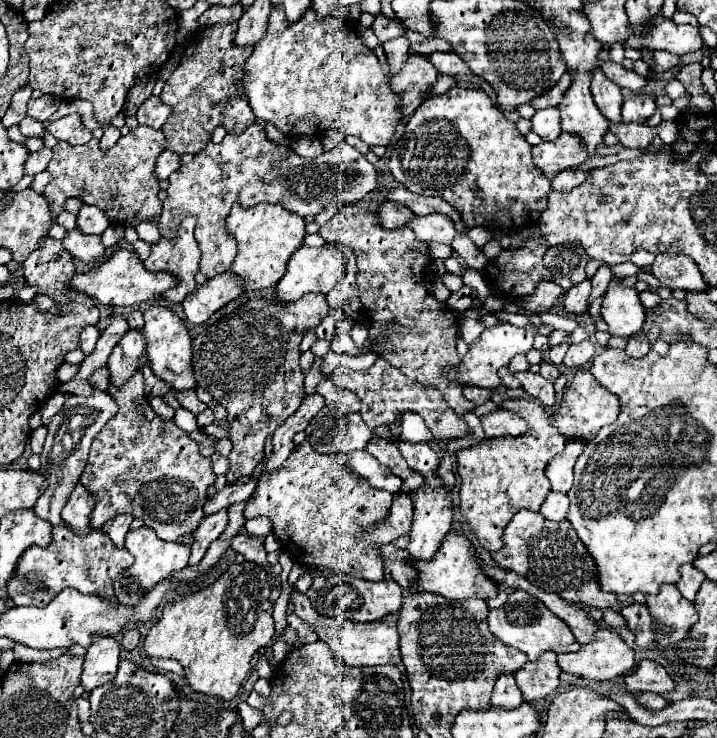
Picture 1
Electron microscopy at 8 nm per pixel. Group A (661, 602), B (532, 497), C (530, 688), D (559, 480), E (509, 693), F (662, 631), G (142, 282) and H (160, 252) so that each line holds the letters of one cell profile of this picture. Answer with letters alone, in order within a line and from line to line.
A F
B
C
D
E
G
H

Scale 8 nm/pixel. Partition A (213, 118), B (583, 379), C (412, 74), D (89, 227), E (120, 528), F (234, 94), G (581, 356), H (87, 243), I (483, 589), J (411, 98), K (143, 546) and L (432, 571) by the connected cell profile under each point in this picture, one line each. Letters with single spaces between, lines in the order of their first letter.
A F
B
C J
D
E
G
H
I L
K

